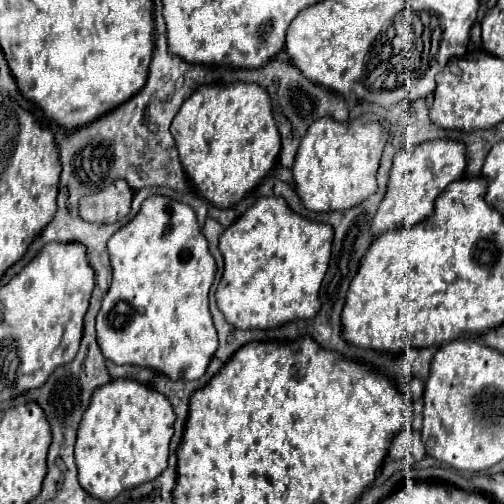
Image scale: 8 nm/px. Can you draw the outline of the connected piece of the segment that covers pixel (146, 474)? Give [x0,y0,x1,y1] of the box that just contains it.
[76,378,176,500]

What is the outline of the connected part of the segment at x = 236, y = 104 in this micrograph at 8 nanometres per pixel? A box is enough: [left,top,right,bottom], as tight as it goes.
[170,82,280,208]

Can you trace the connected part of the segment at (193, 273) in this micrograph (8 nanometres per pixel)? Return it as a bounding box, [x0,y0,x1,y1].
[96,196,218,380]

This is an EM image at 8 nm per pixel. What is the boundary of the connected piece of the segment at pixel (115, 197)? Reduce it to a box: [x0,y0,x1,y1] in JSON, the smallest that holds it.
[78,180,132,224]

